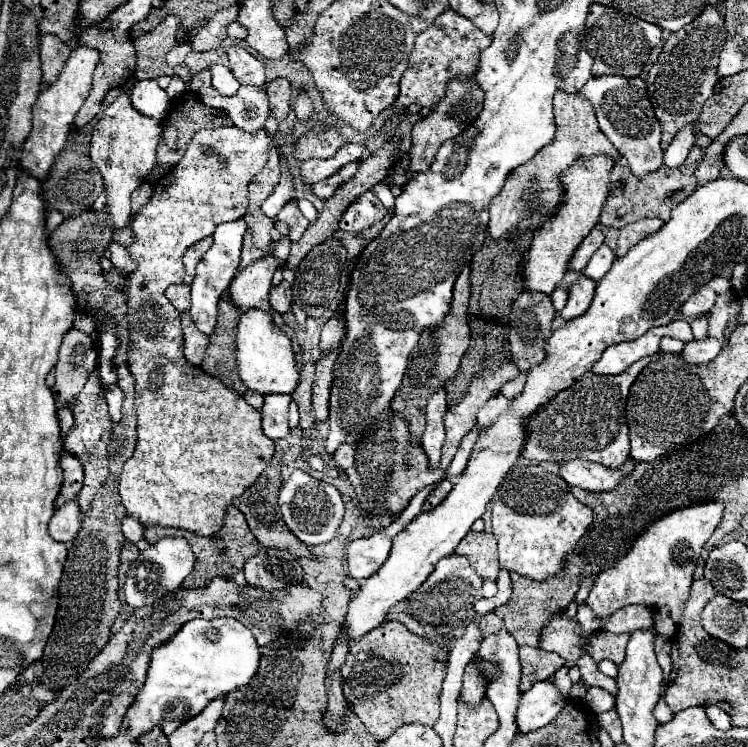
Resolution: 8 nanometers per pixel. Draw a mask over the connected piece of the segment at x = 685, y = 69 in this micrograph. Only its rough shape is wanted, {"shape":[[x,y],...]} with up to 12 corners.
{"shape":[[720,12],[670,34],[646,80],[664,150],[712,98]]}

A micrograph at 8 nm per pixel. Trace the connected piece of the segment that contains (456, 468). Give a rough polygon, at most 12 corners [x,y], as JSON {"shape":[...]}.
{"shape":[[478,430],[462,440],[448,466],[446,478],[460,476],[470,460]]}

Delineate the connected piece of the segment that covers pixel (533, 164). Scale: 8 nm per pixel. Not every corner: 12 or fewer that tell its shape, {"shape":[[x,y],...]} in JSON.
{"shape":[[580,94],[554,98],[556,136],[490,202],[490,236],[538,232],[562,174],[620,152]]}

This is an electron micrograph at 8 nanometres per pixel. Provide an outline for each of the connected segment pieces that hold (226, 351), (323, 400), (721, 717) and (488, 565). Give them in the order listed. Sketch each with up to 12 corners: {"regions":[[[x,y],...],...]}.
{"regions":[[[224,296],[200,368],[238,396],[248,388],[232,358],[238,308]],[[336,350],[316,362],[312,408],[316,422],[328,420],[328,394]],[[708,706],[708,718],[720,730],[732,728],[732,718],[718,706]],[[468,532],[456,556],[466,556],[482,580],[496,580],[496,538]]]}

